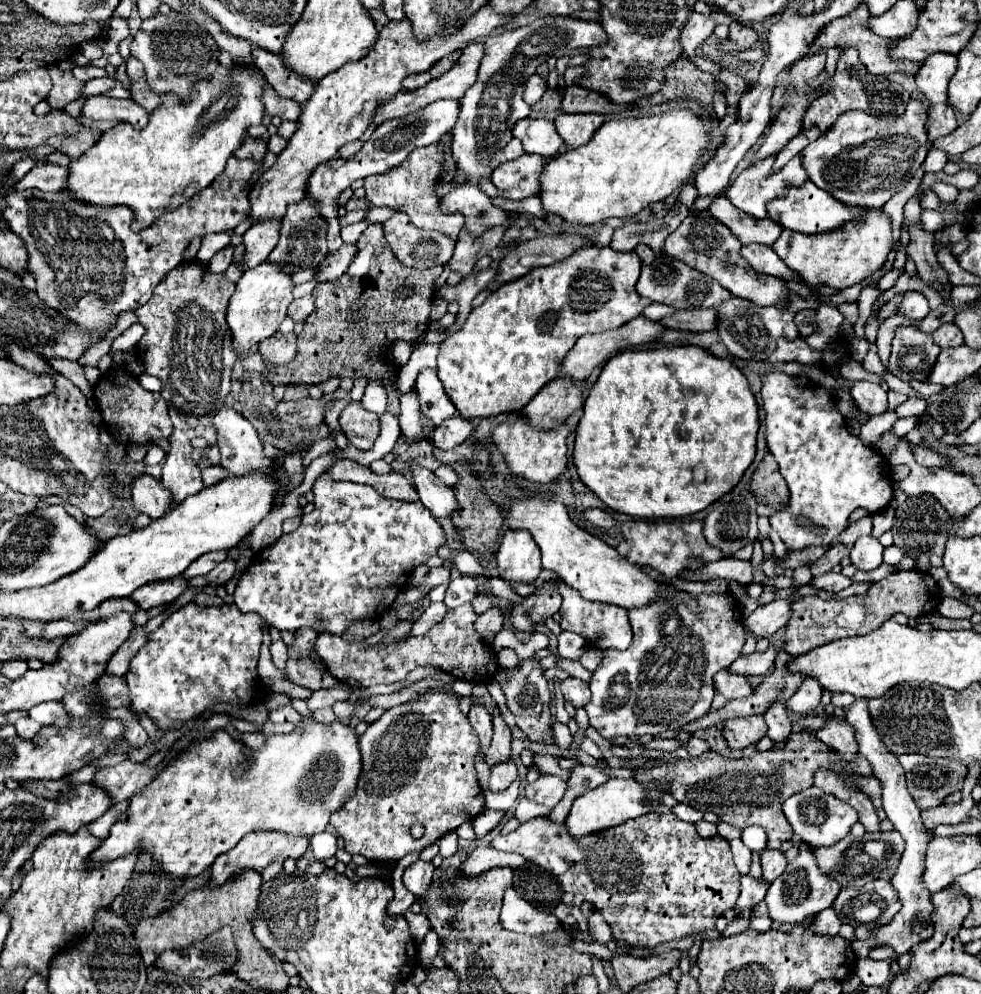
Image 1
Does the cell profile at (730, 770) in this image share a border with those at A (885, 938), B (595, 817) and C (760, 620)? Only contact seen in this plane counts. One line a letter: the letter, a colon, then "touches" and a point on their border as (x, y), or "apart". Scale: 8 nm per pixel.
A: touches (868, 762)
B: touches (654, 780)
C: apart

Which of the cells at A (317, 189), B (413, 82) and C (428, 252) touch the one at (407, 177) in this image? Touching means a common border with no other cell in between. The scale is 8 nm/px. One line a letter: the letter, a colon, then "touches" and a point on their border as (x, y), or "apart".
A: touches (408, 157)
B: apart
C: touches (423, 228)

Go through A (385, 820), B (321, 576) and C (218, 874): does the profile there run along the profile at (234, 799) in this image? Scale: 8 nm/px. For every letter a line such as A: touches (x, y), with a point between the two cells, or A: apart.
A: touches (357, 782)
B: apart
C: touches (259, 831)

